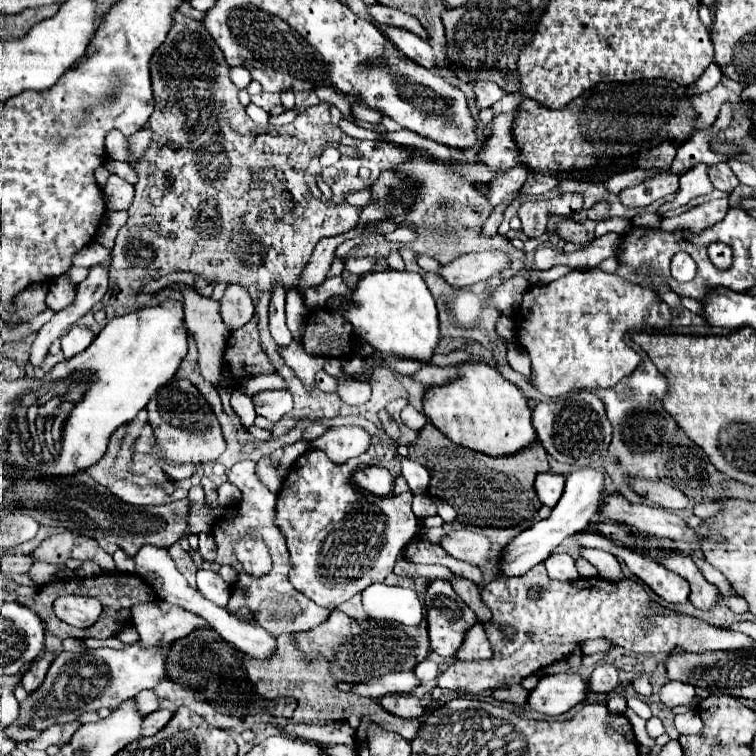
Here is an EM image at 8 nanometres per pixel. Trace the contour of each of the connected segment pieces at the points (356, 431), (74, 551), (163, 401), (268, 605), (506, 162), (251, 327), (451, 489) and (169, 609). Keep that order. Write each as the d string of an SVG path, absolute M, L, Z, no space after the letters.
M335 427L327 429L321 437L311 441L313 449L321 449L333 463L345 463L359 457L371 445L371 435L361 427Z
M69 531L47 537L31 553L31 559L41 561L41 563L53 563L53 565L63 565L67 559L81 559L81 561L91 559L91 561L99 563L105 573L115 571L115 563L111 559L111 555L105 553L95 539L75 535Z
M171 381L161 387L155 397L147 403L149 423L157 437L159 455L133 455L133 473L149 477L153 483L163 485L165 493L173 493L171 479L161 471L159 461L173 461L173 463L209 463L215 461L225 451L225 439L221 433L221 425L213 415L207 401L201 397L197 387L191 381Z
M267 521L267 527L263 527L261 531L263 531L265 543L269 545L271 555L273 555L273 571L265 579L249 579L249 575L245 575L241 569L237 569L239 579L231 589L227 609L231 613L235 613L239 609L249 609L253 613L253 617L255 617L255 625L263 627L275 639L279 635L283 635L283 633L301 633L301 631L309 631L309 629L317 627L319 623L323 623L329 617L331 611L323 609L323 607L317 607L311 599L303 597L297 589L291 589L291 585L287 583L289 553L287 553L287 545L285 545L285 537L281 537L273 529L271 521Z
M517 111L503 113L491 121L491 135L483 149L477 153L475 163L485 165L489 171L507 171L519 163L519 151L513 143L511 125Z
M255 317L247 325L229 335L223 373L229 381L239 381L243 377L257 373L275 373L265 351L259 345Z
M427 423L417 439L407 445L411 461L421 463L429 471L431 497L447 501L457 511L457 523L473 527L515 527L517 523L529 521L541 507L533 489L533 479L541 471L549 471L547 451L539 441L521 449L515 455L491 457L465 447L457 447L445 439L437 427Z
M153 601L133 607L133 625L141 637L141 647L171 645L177 639L189 635L193 629L205 625L197 615L189 615L185 609L175 605Z

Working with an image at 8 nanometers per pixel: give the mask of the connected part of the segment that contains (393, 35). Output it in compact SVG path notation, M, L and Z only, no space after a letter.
M389 27L389 29L385 31L385 37L387 37L393 45L397 45L397 49L399 49L405 57L409 57L409 59L413 59L415 63L419 63L419 65L423 65L423 67L435 71L433 49L429 47L429 43L427 43L425 39L413 35L413 33L405 31L405 29L397 29L397 27Z

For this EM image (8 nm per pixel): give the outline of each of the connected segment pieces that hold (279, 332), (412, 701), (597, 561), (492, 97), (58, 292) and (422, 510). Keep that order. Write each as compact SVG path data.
M281 283L271 289L269 331L271 331L277 345L287 345L293 339L287 325L285 325L285 287Z
M407 693L407 695L385 695L381 699L381 707L387 713L403 717L403 719L417 719L417 717L421 717L425 713L419 699L415 695L411 695L411 693Z
M581 549L579 555L581 555L583 559L587 559L591 565L597 567L599 577L605 577L605 579L611 579L611 581L623 579L619 561L617 561L611 553L601 551L601 549Z
M477 81L473 91L475 91L475 105L479 109L491 107L495 101L499 101L505 95L505 91L501 91L501 87L497 87L495 83L489 83L489 81Z
M61 275L61 277L53 279L49 285L47 307L57 313L57 311L65 309L69 303L73 303L73 295L75 295L75 287L69 283L67 275Z
M415 493L413 497L413 513L417 519L425 519L429 515L437 515L437 505L427 493Z

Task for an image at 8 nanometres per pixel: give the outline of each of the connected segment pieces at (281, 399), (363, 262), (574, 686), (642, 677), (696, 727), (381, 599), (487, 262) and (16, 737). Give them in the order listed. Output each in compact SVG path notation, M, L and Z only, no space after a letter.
M259 391L251 397L255 413L269 419L279 421L285 413L293 409L293 397L287 391Z
M347 259L343 271L347 271L347 273L355 273L355 275L361 275L361 273L373 271L373 267L375 267L375 261L373 261L373 259Z
M573 671L557 673L557 675L543 675L537 687L529 691L527 705L549 717L563 715L585 699L585 695L589 693L587 685L589 683Z
M646 674L635 675L631 680L631 685L638 694L651 697L653 695L652 686L649 684L649 677Z
M687 711L687 713L681 713L675 717L675 727L683 735L695 735L703 729L703 721L697 711Z
M385 583L369 585L363 591L363 607L371 619L399 621L403 625L421 623L421 603L417 593L405 587L389 587Z
M503 251L467 253L447 265L441 265L437 269L437 275L441 275L453 287L467 287L483 279L489 279L491 275L507 267L509 267L509 257Z
M9 725L9 727L5 727L3 731L5 731L13 741L27 741L27 739L33 739L33 737L39 735L39 733L33 731L33 729L19 729L19 727L15 727L15 725Z

